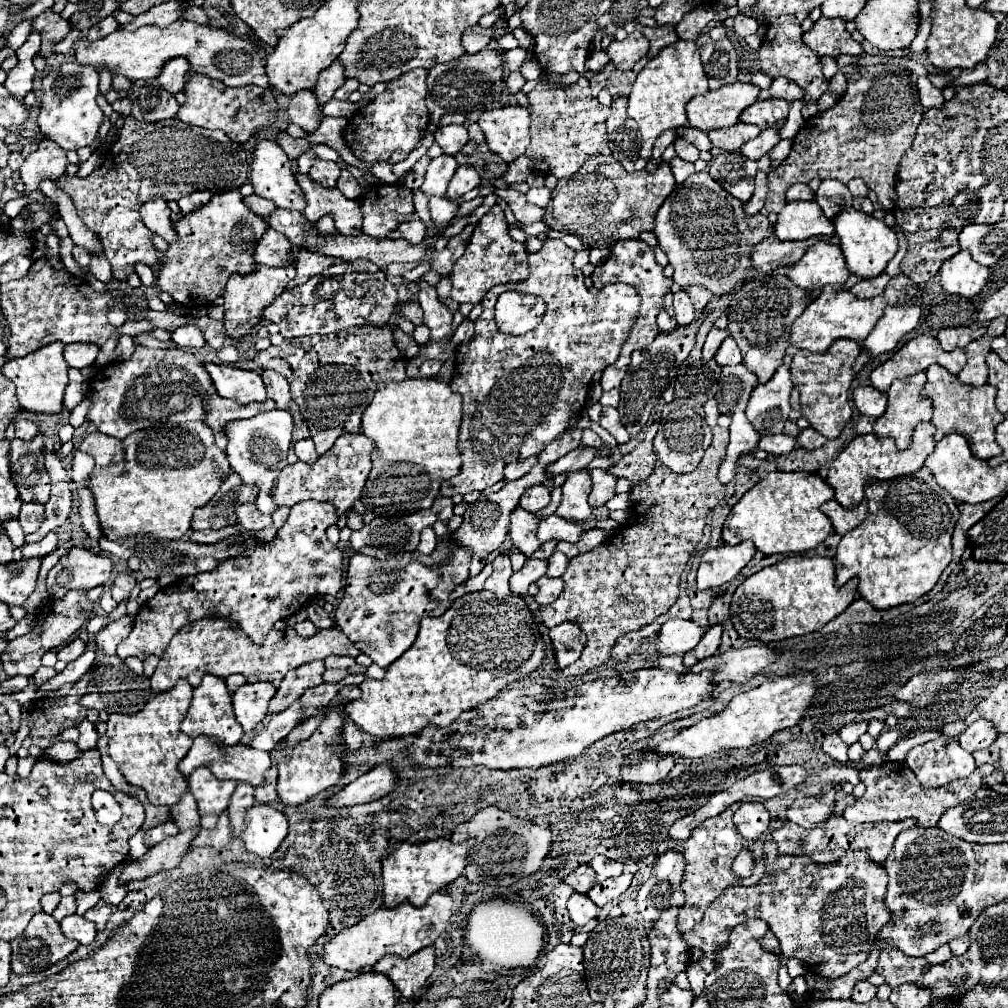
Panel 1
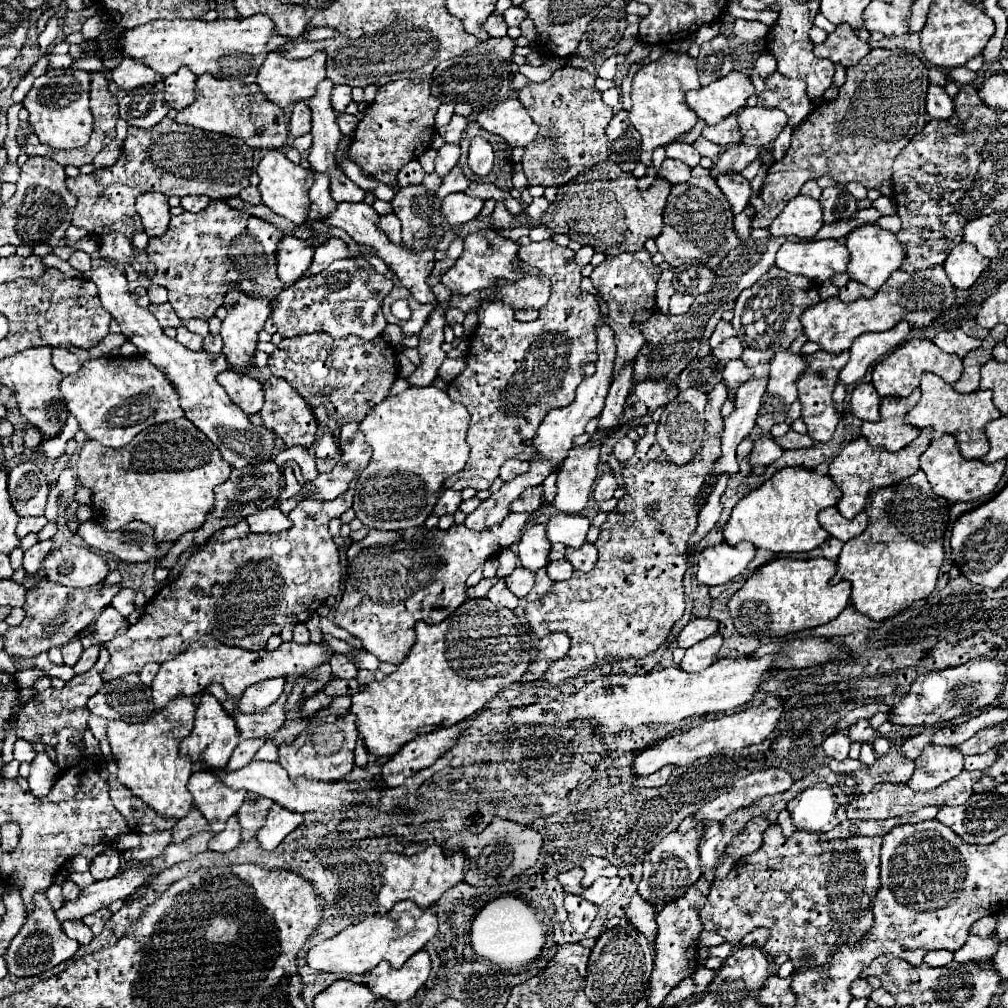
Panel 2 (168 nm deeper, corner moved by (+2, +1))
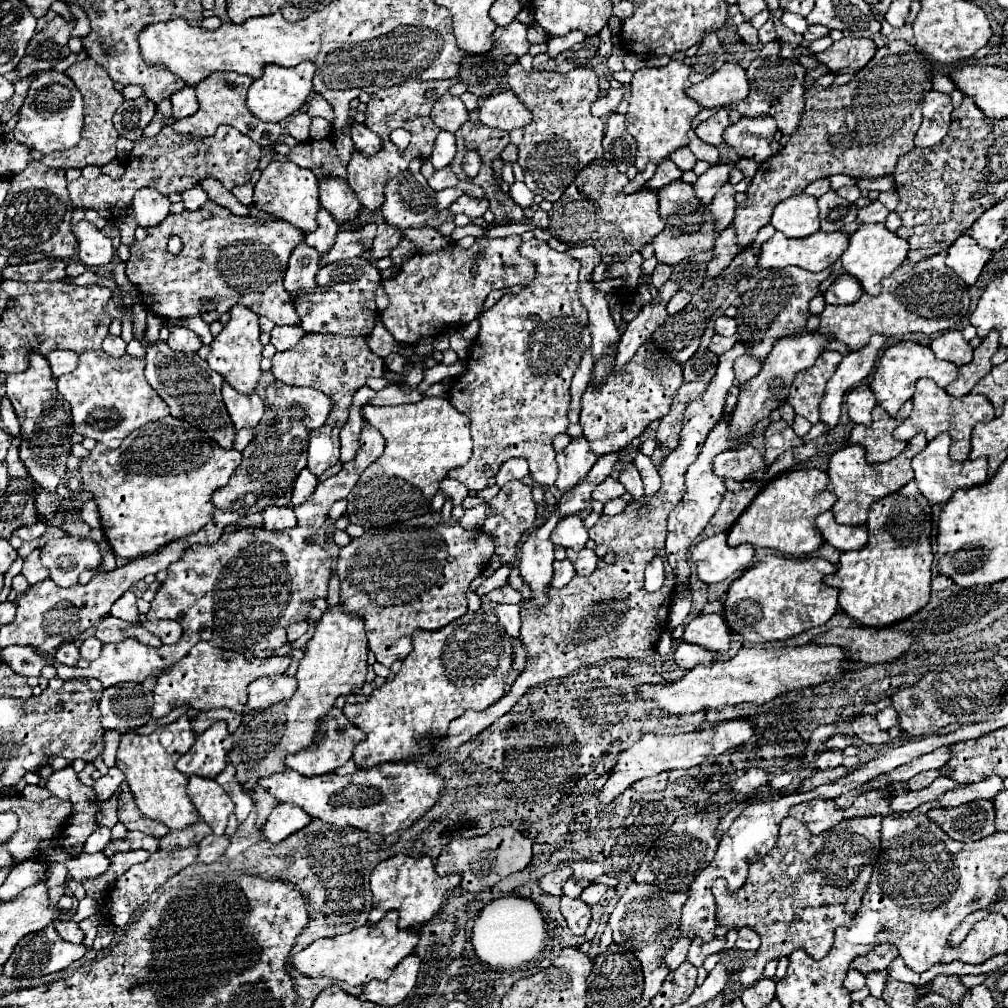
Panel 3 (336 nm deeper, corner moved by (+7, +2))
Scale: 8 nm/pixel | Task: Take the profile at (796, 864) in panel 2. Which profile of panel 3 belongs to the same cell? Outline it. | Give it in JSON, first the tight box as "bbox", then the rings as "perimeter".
{"bbox":[712,815,882,987],"perimeter":[[[882,815],[866,819],[844,819],[836,827],[820,835],[812,835],[800,821],[786,817],[780,823],[776,847],[764,859],[750,865],[746,883],[742,887],[730,891],[726,879],[714,881],[712,895],[716,899],[716,925],[726,929],[752,927],[762,939],[760,949],[752,959],[746,961],[744,971],[738,975],[738,981],[744,987],[758,981],[758,975],[764,971],[764,965],[770,959],[788,957],[796,947],[804,947],[804,951],[808,951],[814,959],[822,959],[828,953],[836,927],[846,925],[856,917],[862,895],[868,889],[868,881],[880,853],[880,823]]]}

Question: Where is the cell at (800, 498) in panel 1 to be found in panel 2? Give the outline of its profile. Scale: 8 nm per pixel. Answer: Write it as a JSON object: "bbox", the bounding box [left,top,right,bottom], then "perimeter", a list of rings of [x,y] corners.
{"bbox":[723,468,841,554],"perimeter":[[[783,468],[773,474],[763,486],[747,494],[731,512],[729,522],[723,528],[725,542],[737,546],[743,540],[753,542],[757,548],[773,550],[781,554],[809,552],[821,546],[829,534],[817,522],[817,514],[823,508],[837,506],[841,490],[837,484],[815,470],[805,468]]]}

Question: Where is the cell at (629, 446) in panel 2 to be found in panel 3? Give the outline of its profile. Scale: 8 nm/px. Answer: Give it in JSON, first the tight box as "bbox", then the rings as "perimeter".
{"bbox":[618,461,644,499],"perimeter":[[[622,461],[620,463],[620,475],[618,481],[626,487],[626,491],[634,497],[640,499],[644,495],[644,487],[642,487],[642,477],[636,469],[636,465],[632,461]]]}

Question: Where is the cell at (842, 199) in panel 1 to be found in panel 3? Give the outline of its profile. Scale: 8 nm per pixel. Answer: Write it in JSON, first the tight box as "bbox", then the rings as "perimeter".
{"bbox":[818,191,856,233],"perimeter":[[[828,191],[818,199],[820,207],[820,231],[832,233],[840,231],[842,225],[852,223],[856,219],[856,205],[836,195],[836,191]]]}

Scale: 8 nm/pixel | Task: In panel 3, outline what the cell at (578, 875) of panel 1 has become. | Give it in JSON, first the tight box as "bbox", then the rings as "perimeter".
{"bbox":[540,867,572,895],"perimeter":[[[564,867],[564,869],[558,869],[558,871],[552,871],[548,875],[544,875],[540,879],[540,887],[550,893],[550,895],[562,895],[562,885],[568,881],[568,877],[572,875],[572,869],[570,867]]]}

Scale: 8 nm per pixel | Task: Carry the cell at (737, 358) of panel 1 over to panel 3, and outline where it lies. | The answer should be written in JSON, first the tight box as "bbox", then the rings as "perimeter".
{"bbox":[708,335,736,355],"perimeter":[[[714,335],[712,341],[710,341],[710,345],[708,345],[708,349],[712,353],[716,353],[716,355],[722,355],[724,351],[732,349],[734,343],[736,343],[736,337],[718,337],[718,335]]]}

